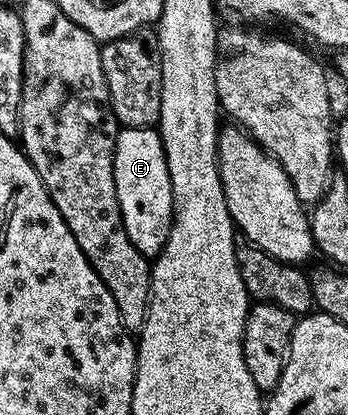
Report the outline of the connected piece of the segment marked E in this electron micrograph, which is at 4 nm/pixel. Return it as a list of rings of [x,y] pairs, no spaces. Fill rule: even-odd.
[[[120,127],[115,139],[115,197],[121,206],[123,215],[123,229],[129,234],[129,242],[137,246],[137,250],[148,258],[159,255],[165,246],[171,229],[171,207],[173,206],[173,194],[169,186],[169,166],[165,162],[165,150],[163,143],[155,128],[124,128]]]

